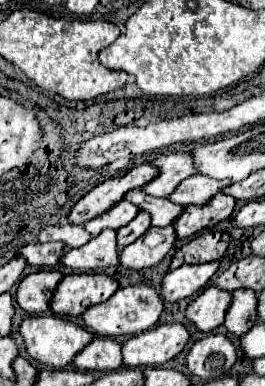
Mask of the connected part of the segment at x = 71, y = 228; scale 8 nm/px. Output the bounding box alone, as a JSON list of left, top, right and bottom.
[38,225,90,249]

